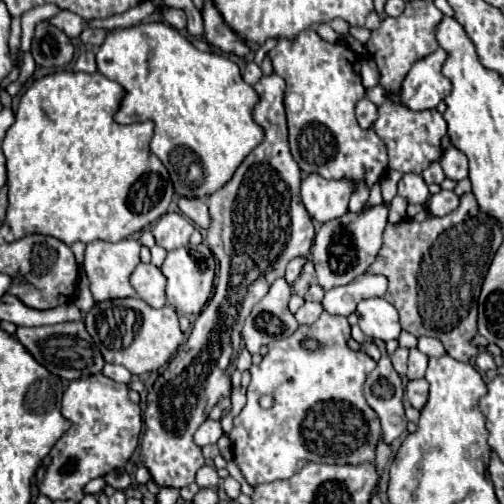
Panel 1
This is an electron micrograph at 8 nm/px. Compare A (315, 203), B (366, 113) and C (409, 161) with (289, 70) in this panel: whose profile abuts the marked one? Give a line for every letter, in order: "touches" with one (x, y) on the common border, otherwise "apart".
A: touches (333, 179)
B: touches (356, 118)
C: touches (385, 146)

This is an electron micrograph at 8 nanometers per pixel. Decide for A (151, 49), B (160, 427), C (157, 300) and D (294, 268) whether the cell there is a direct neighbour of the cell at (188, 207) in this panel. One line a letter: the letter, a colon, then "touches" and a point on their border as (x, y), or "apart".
A: touches (190, 198)
B: touches (209, 214)
C: apart
D: apart

